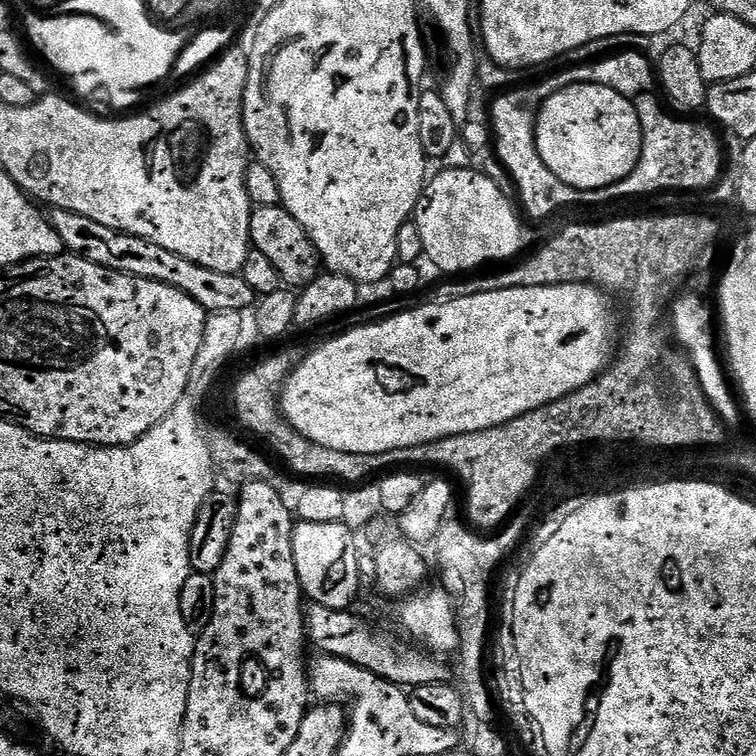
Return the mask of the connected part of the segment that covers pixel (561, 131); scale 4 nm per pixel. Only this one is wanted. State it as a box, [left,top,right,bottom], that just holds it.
[536,83,642,192]

